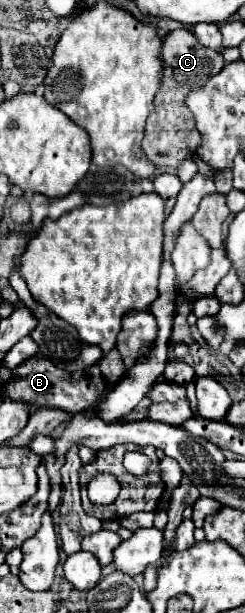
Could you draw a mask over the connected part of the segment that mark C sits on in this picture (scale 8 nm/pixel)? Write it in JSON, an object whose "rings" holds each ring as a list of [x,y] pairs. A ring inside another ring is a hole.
{"rings":[[[181,28],[173,30],[163,40],[163,60],[165,60],[165,74],[161,90],[155,96],[155,112],[147,120],[145,138],[143,138],[143,150],[147,158],[157,168],[177,168],[179,162],[185,158],[191,158],[201,144],[201,134],[195,128],[193,114],[185,106],[185,96],[189,90],[203,86],[211,76],[219,74],[225,66],[223,54],[219,50],[209,50],[193,38],[193,32]]]}

